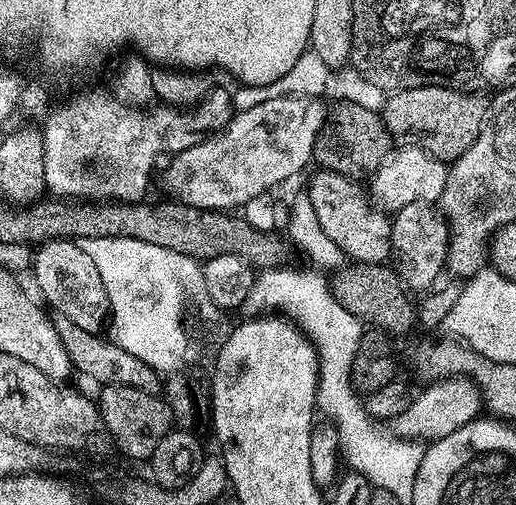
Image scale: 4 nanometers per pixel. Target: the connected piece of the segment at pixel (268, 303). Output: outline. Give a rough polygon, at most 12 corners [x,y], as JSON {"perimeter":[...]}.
{"perimeter":[[264,269],[243,312],[295,321],[317,351],[316,409],[373,424],[351,378],[363,325],[320,271]]}

